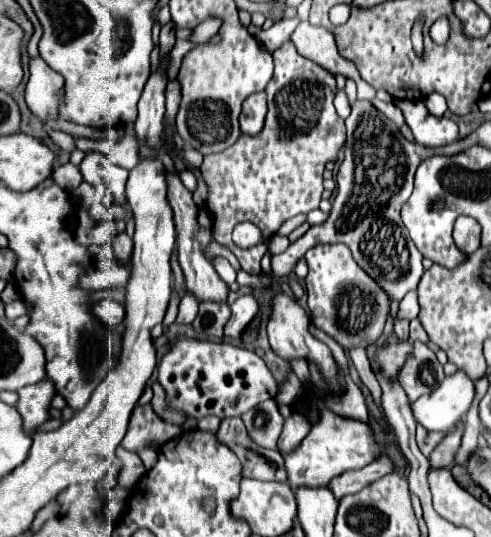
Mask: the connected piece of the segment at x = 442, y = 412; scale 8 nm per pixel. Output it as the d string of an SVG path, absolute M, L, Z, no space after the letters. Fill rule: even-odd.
M457 371L451 377L445 377L433 393L413 401L411 409L415 421L427 431L449 431L467 415L473 399L475 381L465 371Z

